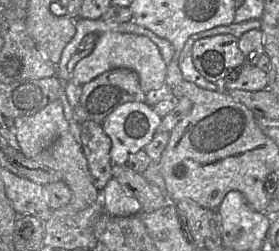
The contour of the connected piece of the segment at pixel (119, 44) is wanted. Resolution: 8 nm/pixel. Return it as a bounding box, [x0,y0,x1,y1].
[71,32,167,93]

